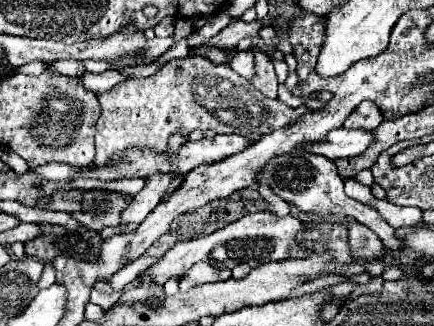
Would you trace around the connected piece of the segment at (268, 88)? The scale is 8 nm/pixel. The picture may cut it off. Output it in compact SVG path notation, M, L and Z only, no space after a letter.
M256 47L251 48L255 57L255 76L249 80L267 98L278 97L278 77L272 59Z

